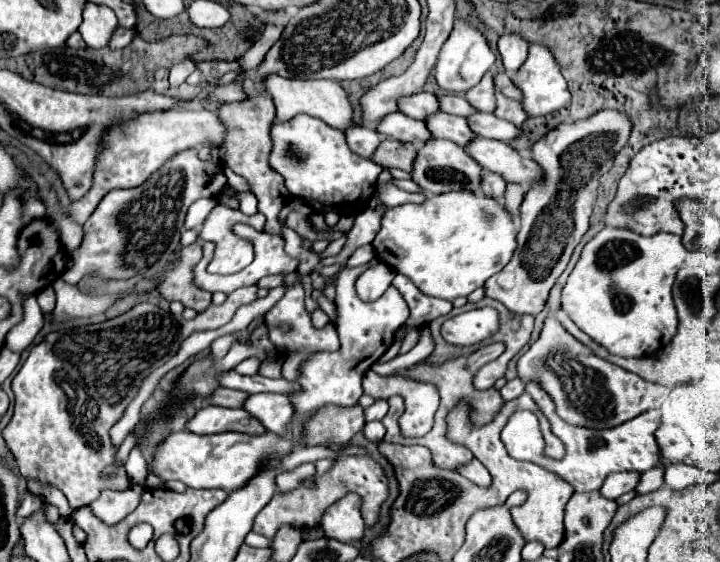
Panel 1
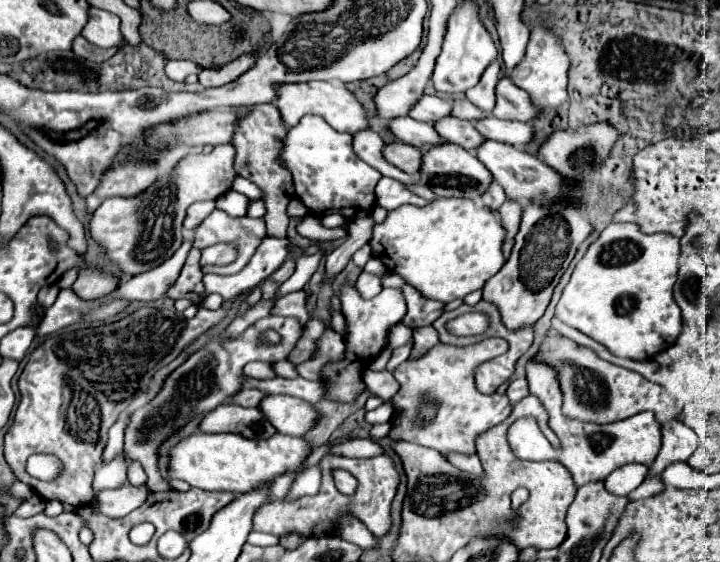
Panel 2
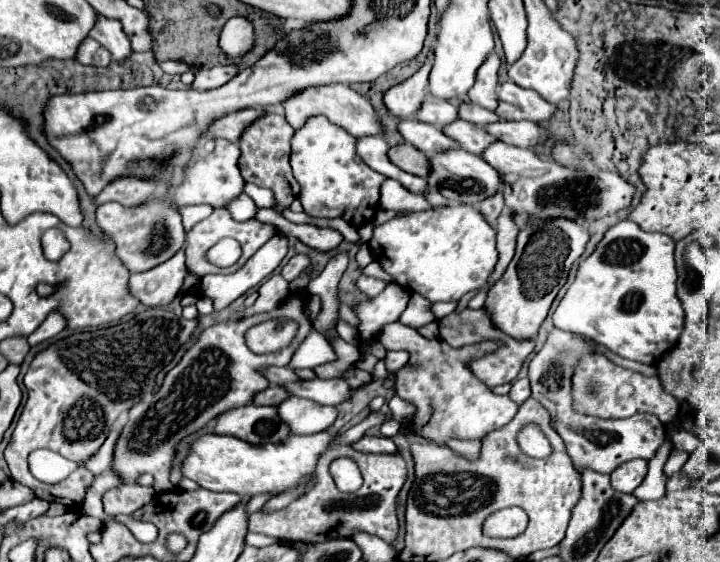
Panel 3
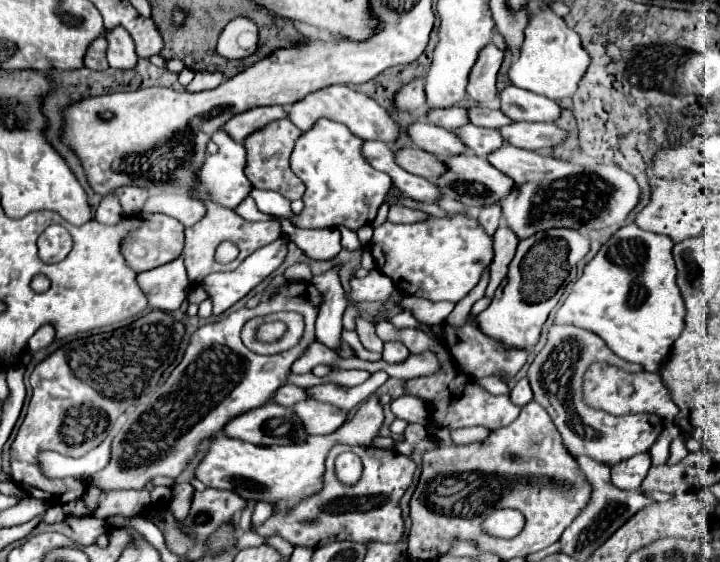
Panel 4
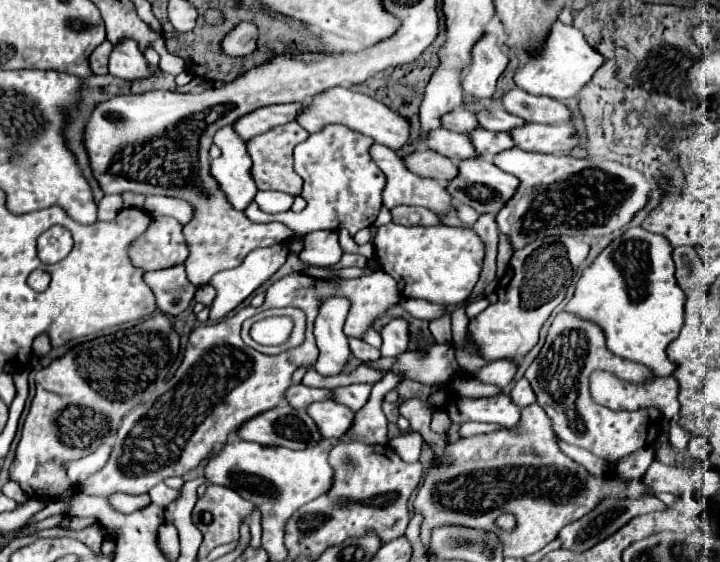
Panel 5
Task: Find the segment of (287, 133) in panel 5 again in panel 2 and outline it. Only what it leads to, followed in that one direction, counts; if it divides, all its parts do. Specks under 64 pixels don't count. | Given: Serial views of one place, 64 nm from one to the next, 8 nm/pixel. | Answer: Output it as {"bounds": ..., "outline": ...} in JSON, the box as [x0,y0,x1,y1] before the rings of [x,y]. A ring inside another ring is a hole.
{"bounds":[232,104,294,238],"outline":[[[256,104],[256,106],[244,108],[242,116],[236,122],[236,132],[232,136],[232,146],[236,148],[234,170],[262,190],[262,202],[266,206],[266,216],[264,216],[266,234],[276,238],[286,238],[286,228],[288,228],[286,206],[294,198],[288,170],[276,162],[278,150],[282,148],[284,132],[286,132],[286,126],[280,120],[278,108],[274,104]]]}

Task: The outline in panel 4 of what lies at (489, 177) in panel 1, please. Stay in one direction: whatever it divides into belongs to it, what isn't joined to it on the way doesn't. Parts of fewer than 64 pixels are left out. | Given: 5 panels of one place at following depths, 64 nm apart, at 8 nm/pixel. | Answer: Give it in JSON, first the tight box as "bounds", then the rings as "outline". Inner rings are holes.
{"bounds":[478,202,502,234],"outline":[[[494,202],[490,206],[482,206],[478,210],[478,220],[480,224],[484,226],[484,230],[488,234],[494,234],[494,230],[500,226],[500,220],[502,220],[502,208],[500,208],[500,202]]]}

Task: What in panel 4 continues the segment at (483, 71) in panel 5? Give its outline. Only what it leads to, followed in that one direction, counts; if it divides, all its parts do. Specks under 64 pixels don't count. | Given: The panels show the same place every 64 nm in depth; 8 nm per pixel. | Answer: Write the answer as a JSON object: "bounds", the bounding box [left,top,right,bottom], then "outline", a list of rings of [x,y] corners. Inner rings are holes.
{"bounds":[468,44,502,102],"outline":[[[490,44],[480,52],[476,66],[470,72],[470,82],[468,82],[468,96],[476,102],[492,102],[498,96],[496,90],[496,74],[502,64],[502,52]]]}

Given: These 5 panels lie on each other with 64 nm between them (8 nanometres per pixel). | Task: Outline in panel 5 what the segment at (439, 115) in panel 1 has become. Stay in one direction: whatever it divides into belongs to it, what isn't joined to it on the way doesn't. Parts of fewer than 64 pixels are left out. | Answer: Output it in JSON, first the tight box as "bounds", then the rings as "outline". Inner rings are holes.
{"bounds":[468,128,514,160],"outline":[[[476,128],[476,130],[468,132],[468,138],[474,144],[478,156],[486,158],[486,160],[490,160],[498,152],[514,146],[508,132],[490,132],[490,130],[484,130],[484,128]]]}

